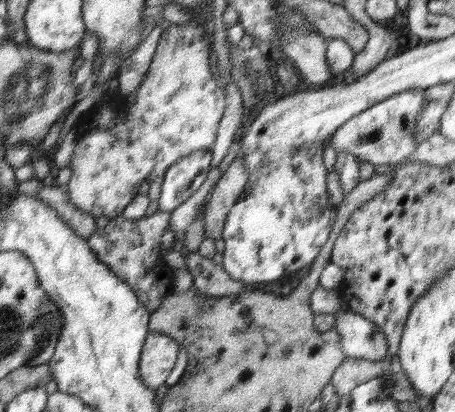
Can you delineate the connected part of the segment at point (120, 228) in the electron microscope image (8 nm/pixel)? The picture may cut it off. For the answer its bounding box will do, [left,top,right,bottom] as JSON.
[87,209,174,312]

